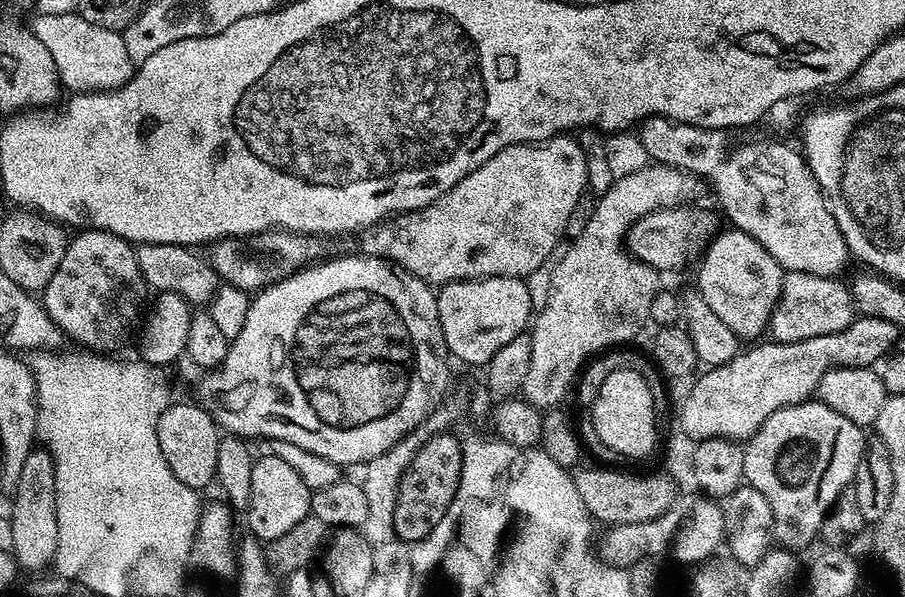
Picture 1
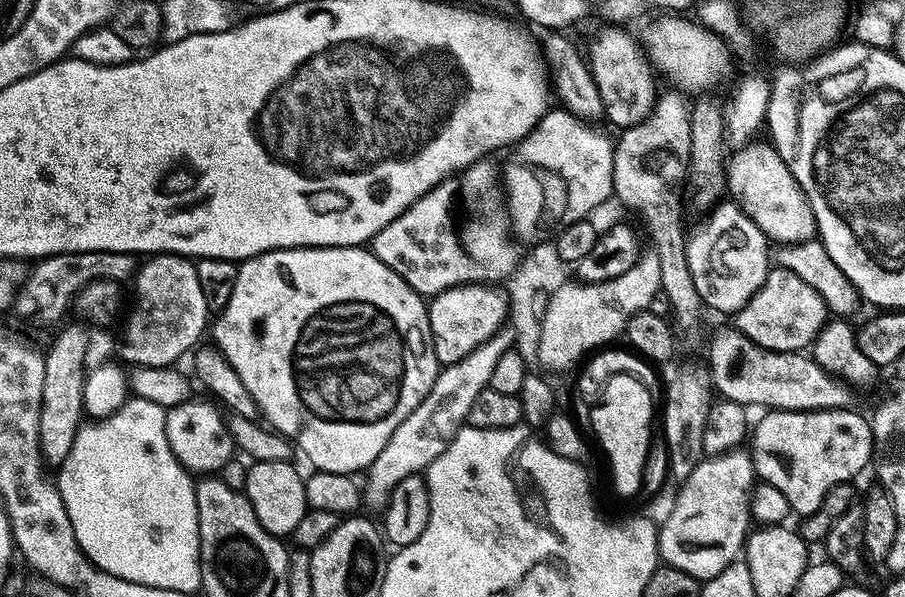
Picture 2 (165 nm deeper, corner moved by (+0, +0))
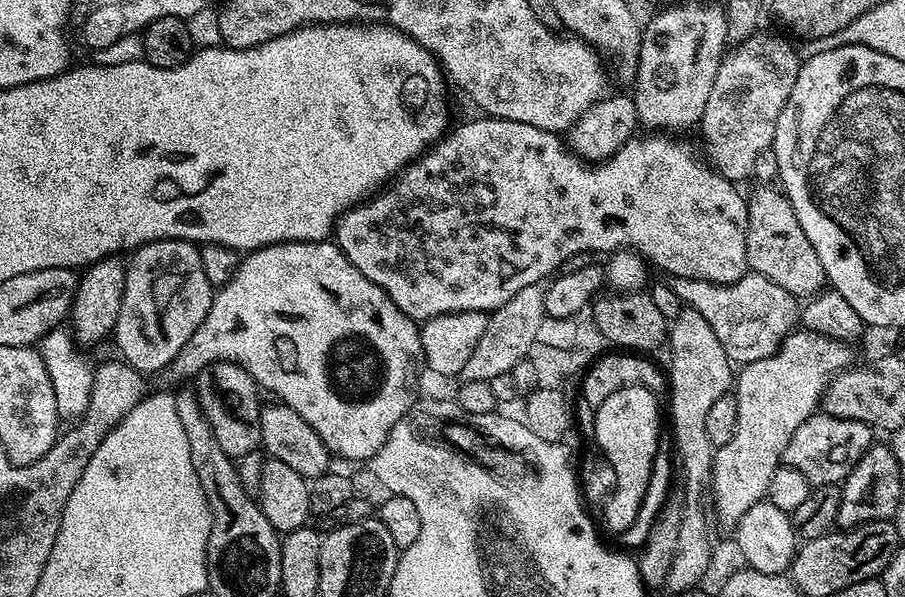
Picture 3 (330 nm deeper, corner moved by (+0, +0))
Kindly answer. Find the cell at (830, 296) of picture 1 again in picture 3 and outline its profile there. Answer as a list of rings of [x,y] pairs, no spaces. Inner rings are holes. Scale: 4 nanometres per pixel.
[[[749,271],[736,284],[711,284],[705,280],[687,280],[678,276],[671,281],[671,286],[678,294],[681,305],[698,310],[698,314],[710,322],[728,359],[740,366],[758,362],[776,352],[789,332],[797,327],[800,318],[797,297],[754,271]]]

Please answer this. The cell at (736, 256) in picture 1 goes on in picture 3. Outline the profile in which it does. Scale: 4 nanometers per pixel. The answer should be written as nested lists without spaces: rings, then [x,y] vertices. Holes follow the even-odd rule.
[[[480,118],[484,120],[468,120],[465,124],[460,124],[456,129],[453,127],[451,131],[440,137],[431,148],[422,156],[417,156],[411,164],[407,164],[400,173],[385,187],[383,190],[375,193],[374,198],[369,198],[362,204],[356,204],[349,208],[347,212],[340,215],[334,229],[334,243],[336,247],[341,248],[346,254],[346,258],[354,266],[358,266],[358,270],[362,270],[362,274],[366,274],[366,278],[370,278],[370,282],[374,282],[383,290],[390,298],[390,302],[394,302],[394,306],[398,306],[398,310],[402,310],[402,314],[406,314],[414,321],[423,322],[441,316],[447,312],[482,312],[491,314],[496,309],[501,308],[506,302],[510,302],[510,298],[514,298],[514,294],[518,294],[518,290],[522,290],[522,286],[530,286],[531,284],[540,284],[547,281],[553,274],[559,273],[562,262],[570,258],[571,255],[596,254],[596,252],[605,252],[611,254],[621,250],[635,250],[644,257],[649,265],[661,268],[664,272],[669,272],[669,277],[675,278],[681,276],[687,280],[705,280],[711,284],[736,284],[742,277],[748,275],[750,269],[748,259],[746,258],[746,230],[748,229],[748,201],[745,193],[739,192],[737,185],[733,181],[727,180],[722,174],[716,172],[715,168],[709,166],[703,159],[696,160],[696,148],[688,140],[675,140],[672,134],[644,134],[648,136],[633,135],[632,139],[627,140],[618,151],[609,156],[606,160],[596,163],[587,160],[581,160],[575,152],[566,147],[565,141],[561,139],[555,132],[547,132],[538,126],[530,126],[526,122],[514,122],[513,120],[501,120],[499,118]]]

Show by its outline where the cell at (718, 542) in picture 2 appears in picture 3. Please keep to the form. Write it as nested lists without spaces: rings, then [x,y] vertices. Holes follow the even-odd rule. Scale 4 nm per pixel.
[[[793,330],[778,346],[776,352],[739,369],[734,380],[738,426],[734,430],[734,438],[730,438],[726,446],[715,449],[710,485],[711,495],[716,495],[716,516],[728,530],[735,529],[736,523],[742,518],[742,514],[746,514],[746,510],[750,510],[750,506],[767,497],[770,478],[774,478],[774,470],[782,467],[784,451],[786,446],[790,446],[790,438],[794,438],[794,430],[798,430],[802,422],[817,415],[824,399],[824,388],[832,377],[845,368],[853,367],[852,348],[853,345],[849,341],[830,338],[821,332]]]

